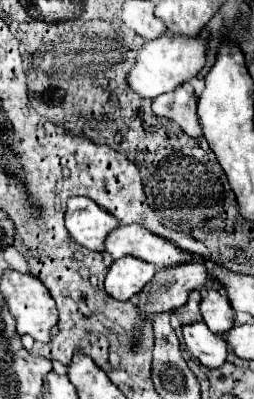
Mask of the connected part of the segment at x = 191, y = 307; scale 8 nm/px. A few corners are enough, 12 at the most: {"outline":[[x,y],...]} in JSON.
{"outline":[[200,291],[188,295],[188,303],[174,315],[182,325],[202,321]]}

